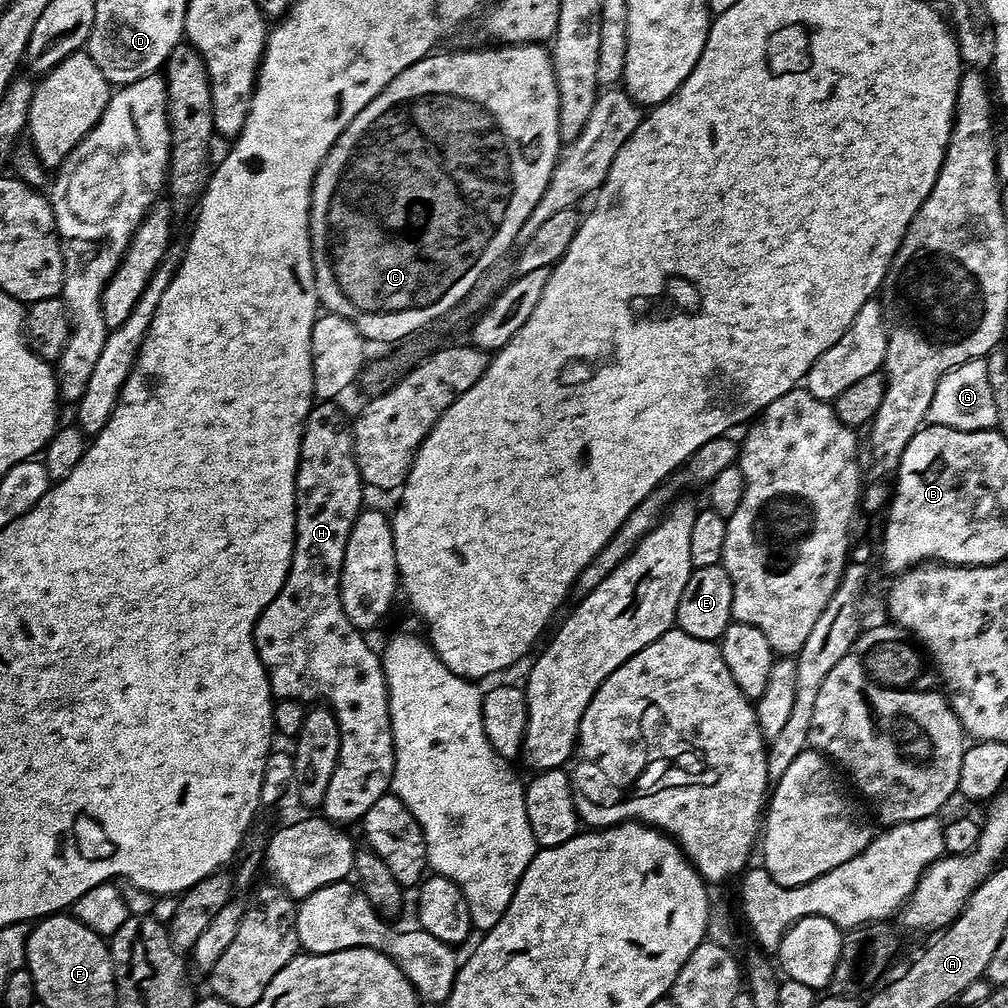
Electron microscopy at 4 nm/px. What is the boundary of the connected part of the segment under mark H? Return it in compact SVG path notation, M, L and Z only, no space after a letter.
M336 402L313 403L308 412L308 422L304 425L304 437L300 440L300 465L296 471L296 543L292 546L292 565L286 574L286 582L282 590L262 610L262 614L256 620L256 629L252 637L256 640L256 653L260 655L260 661L264 663L264 669L268 672L268 681L272 687L272 694L276 700L298 700L301 702L323 702L332 709L336 721L340 727L340 753L338 762L334 766L334 774L328 783L328 789L324 795L322 812L327 819L333 822L345 822L344 820L359 821L362 816L362 803L360 804L360 784L384 784L390 780L390 749L392 747L392 719L388 709L388 683L384 677L384 666L381 657L367 644L365 633L348 621L342 610L340 601L340 571L346 554L346 542L350 538L350 530L354 526L357 516L362 511L360 499L366 493L365 485L360 478L360 471L356 465L356 459L352 456L352 433L350 431L349 417L344 417L342 409Z

